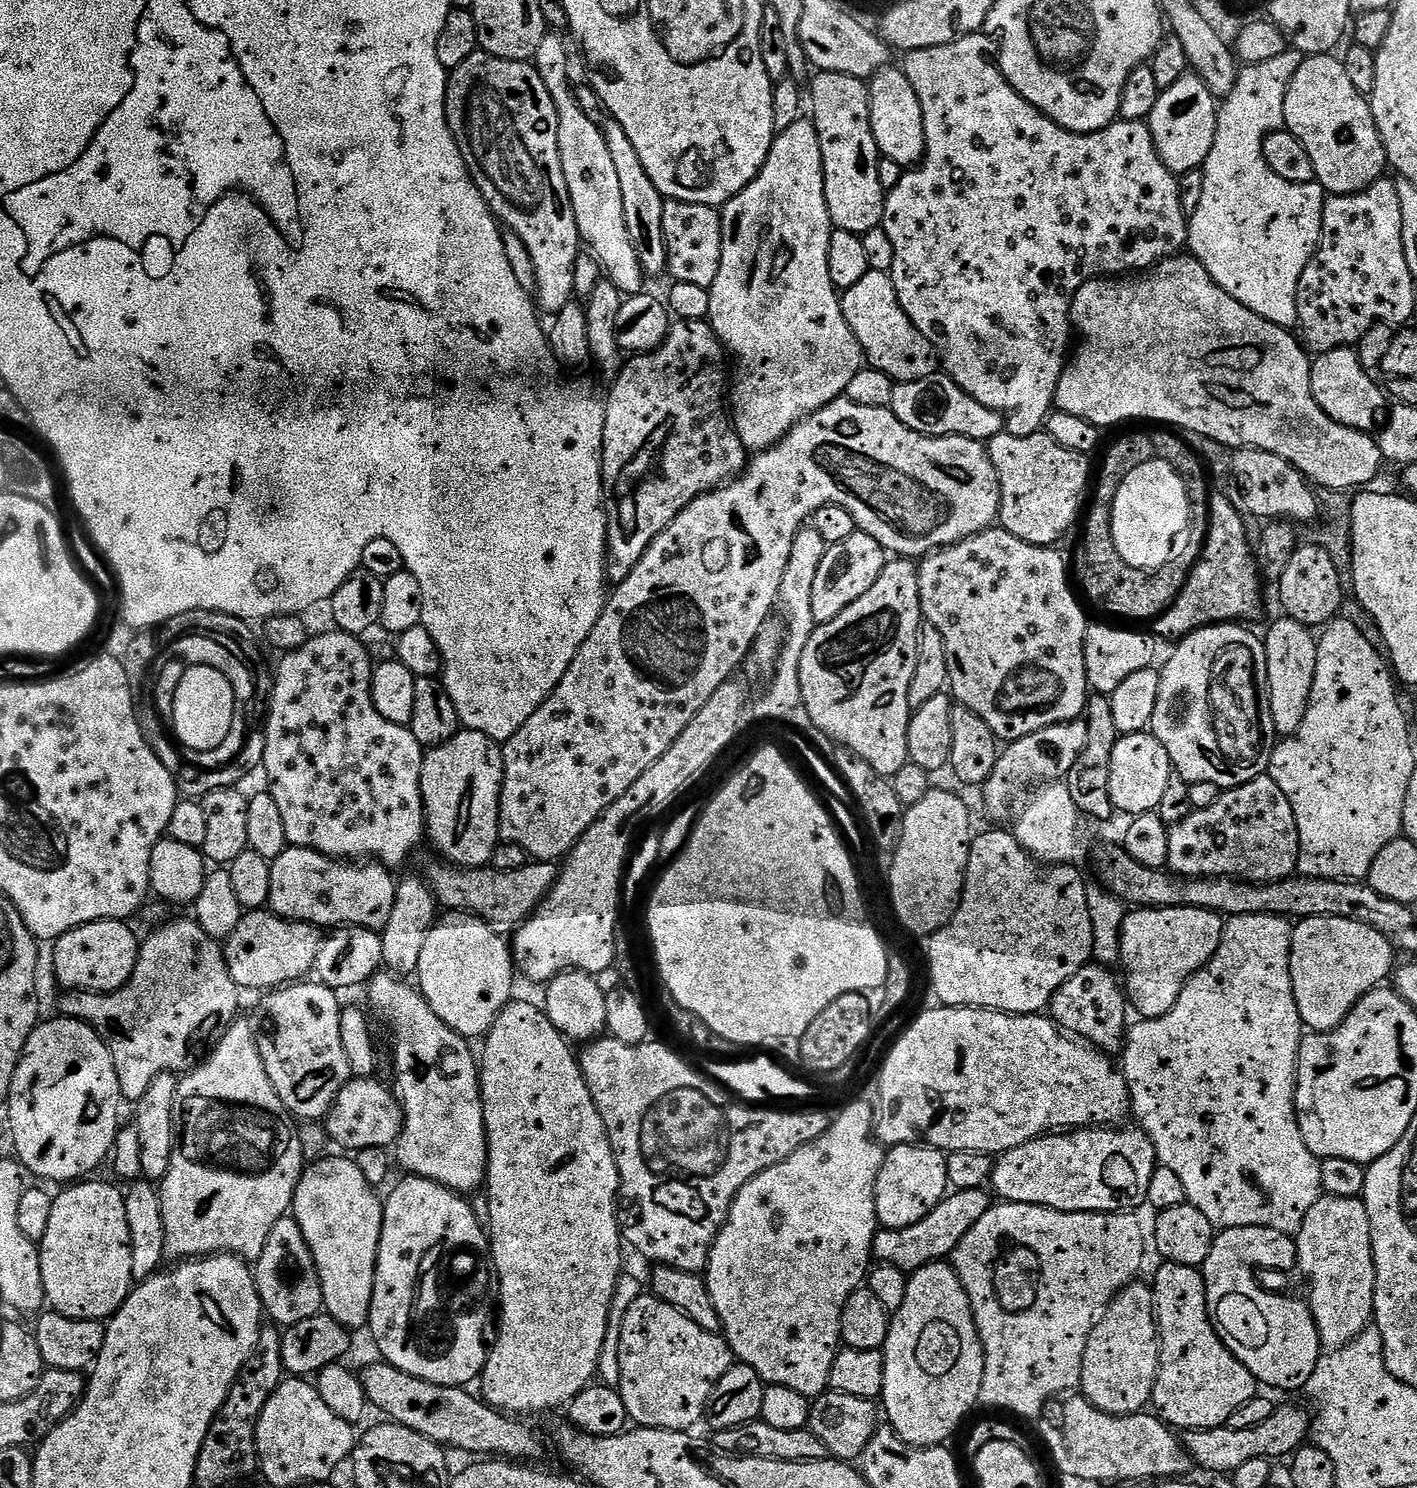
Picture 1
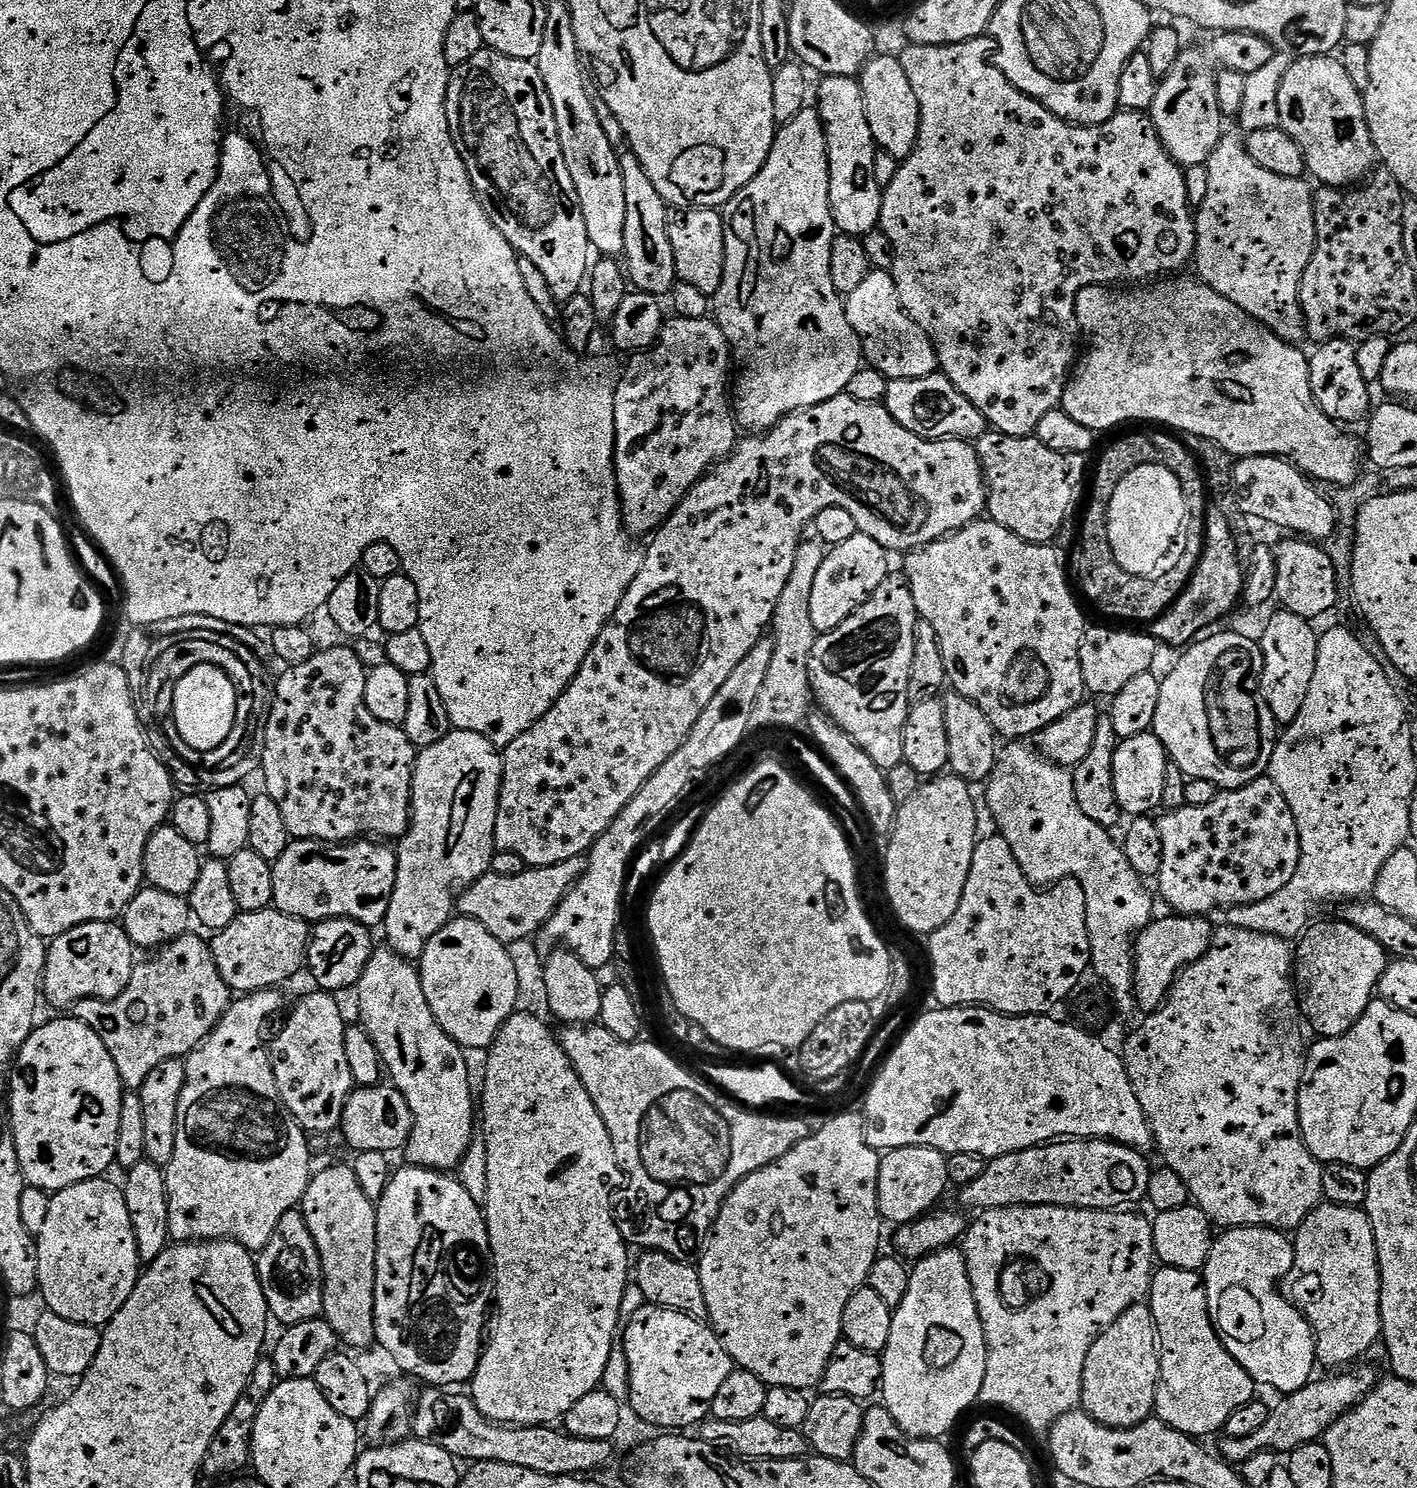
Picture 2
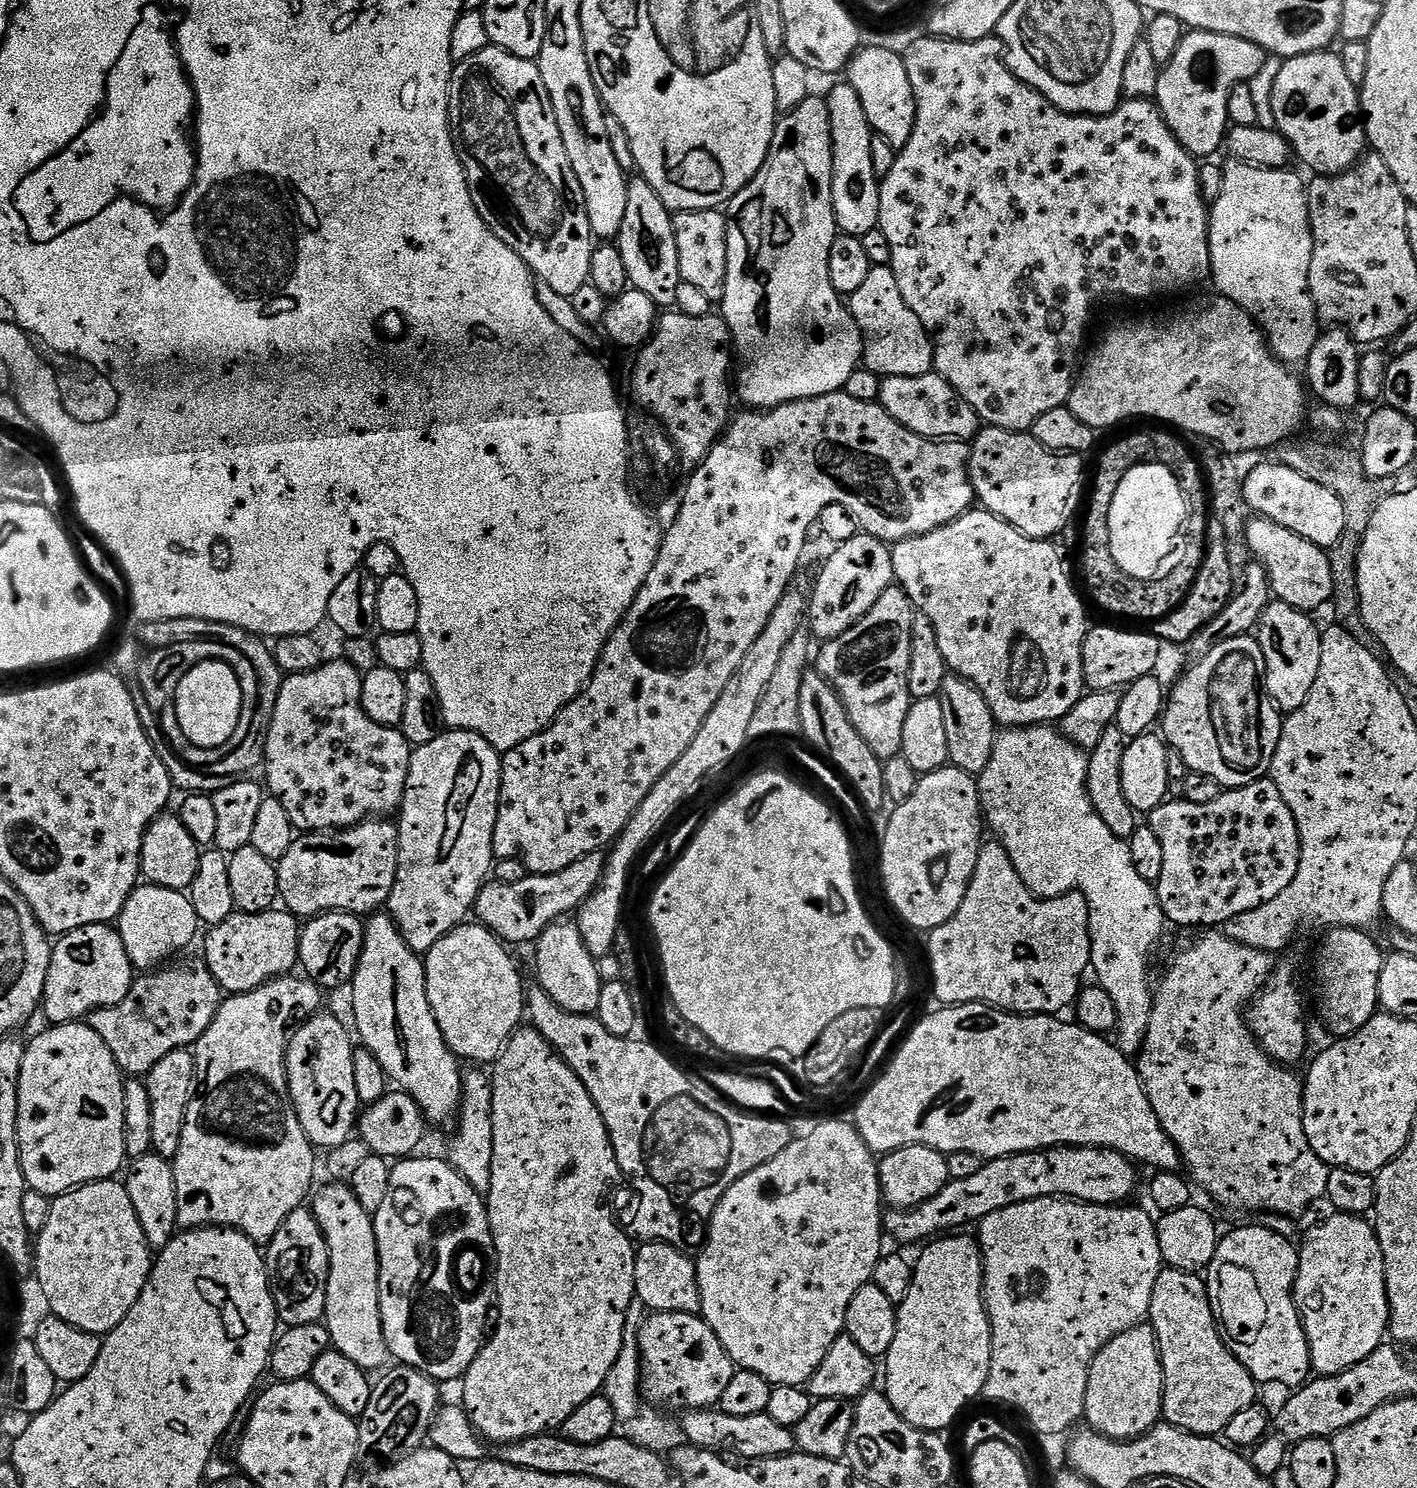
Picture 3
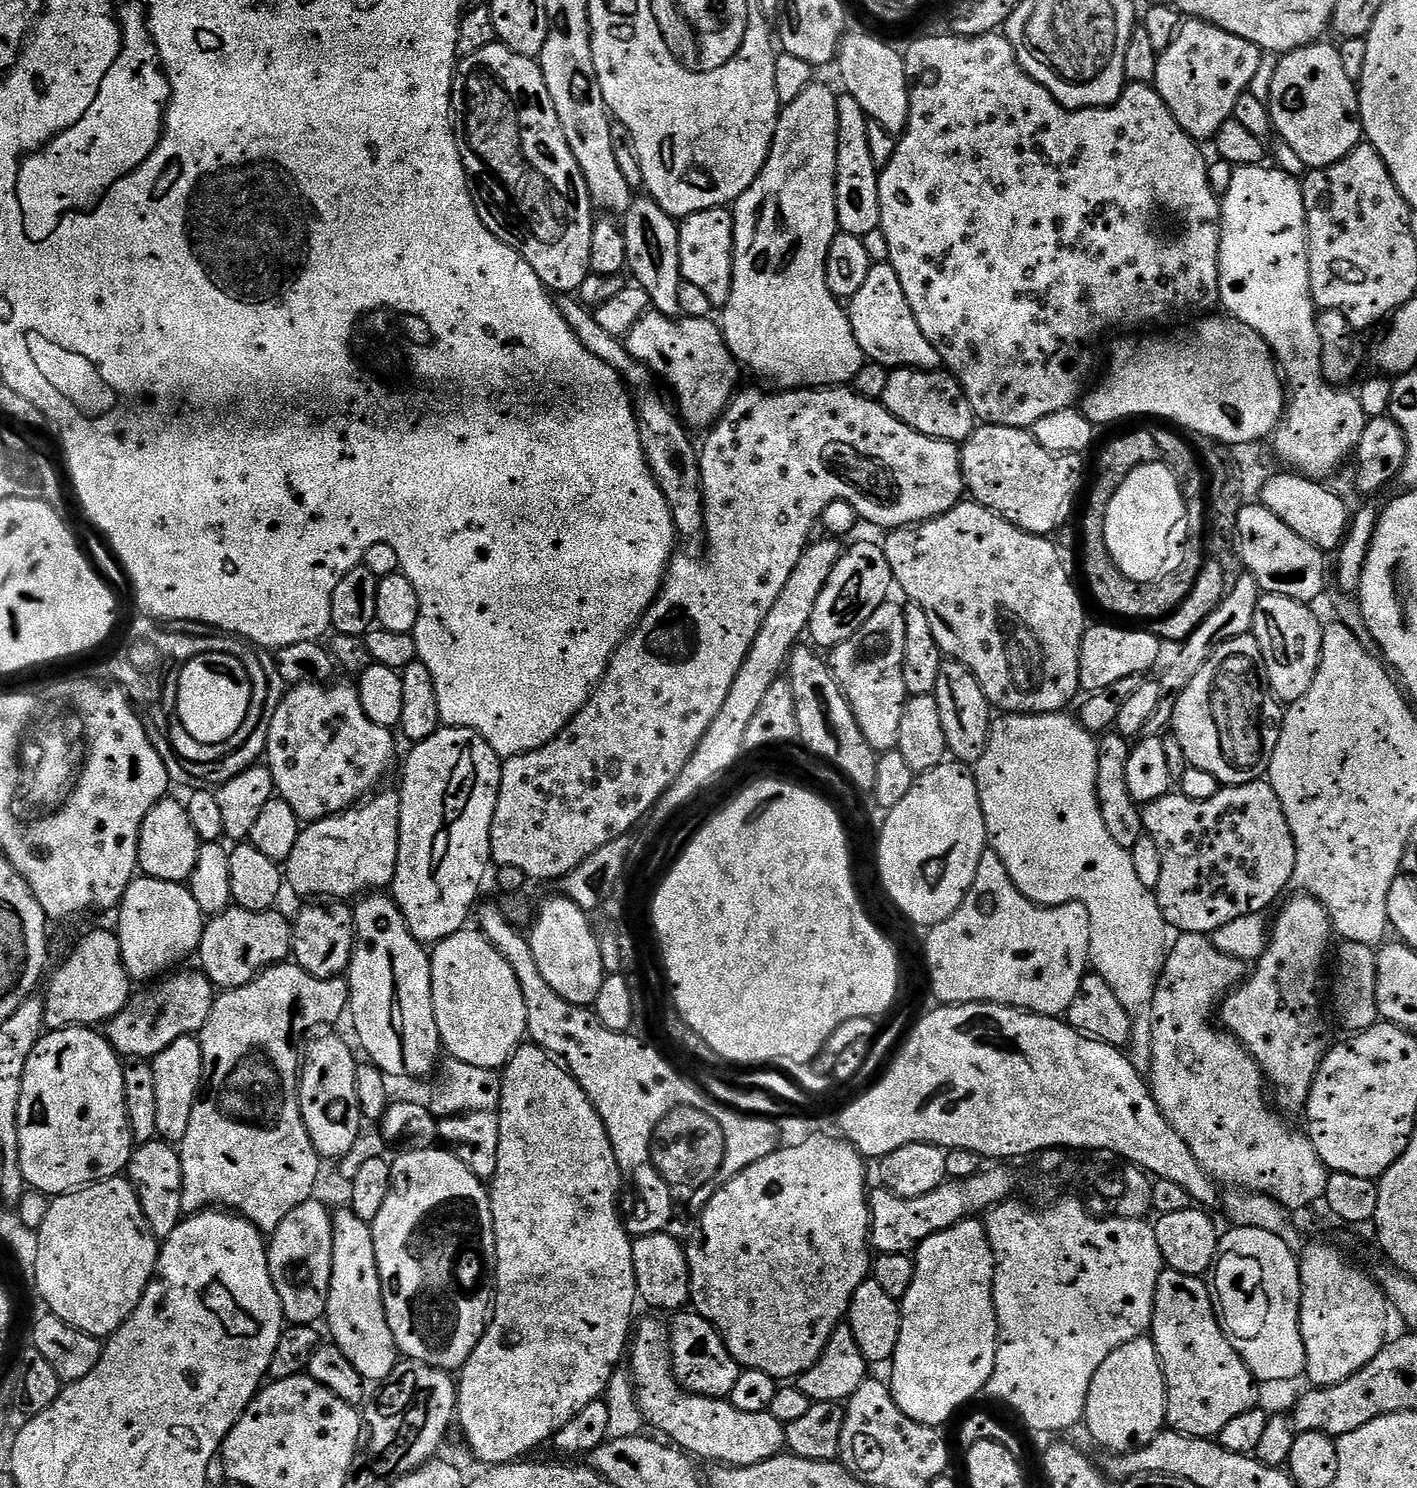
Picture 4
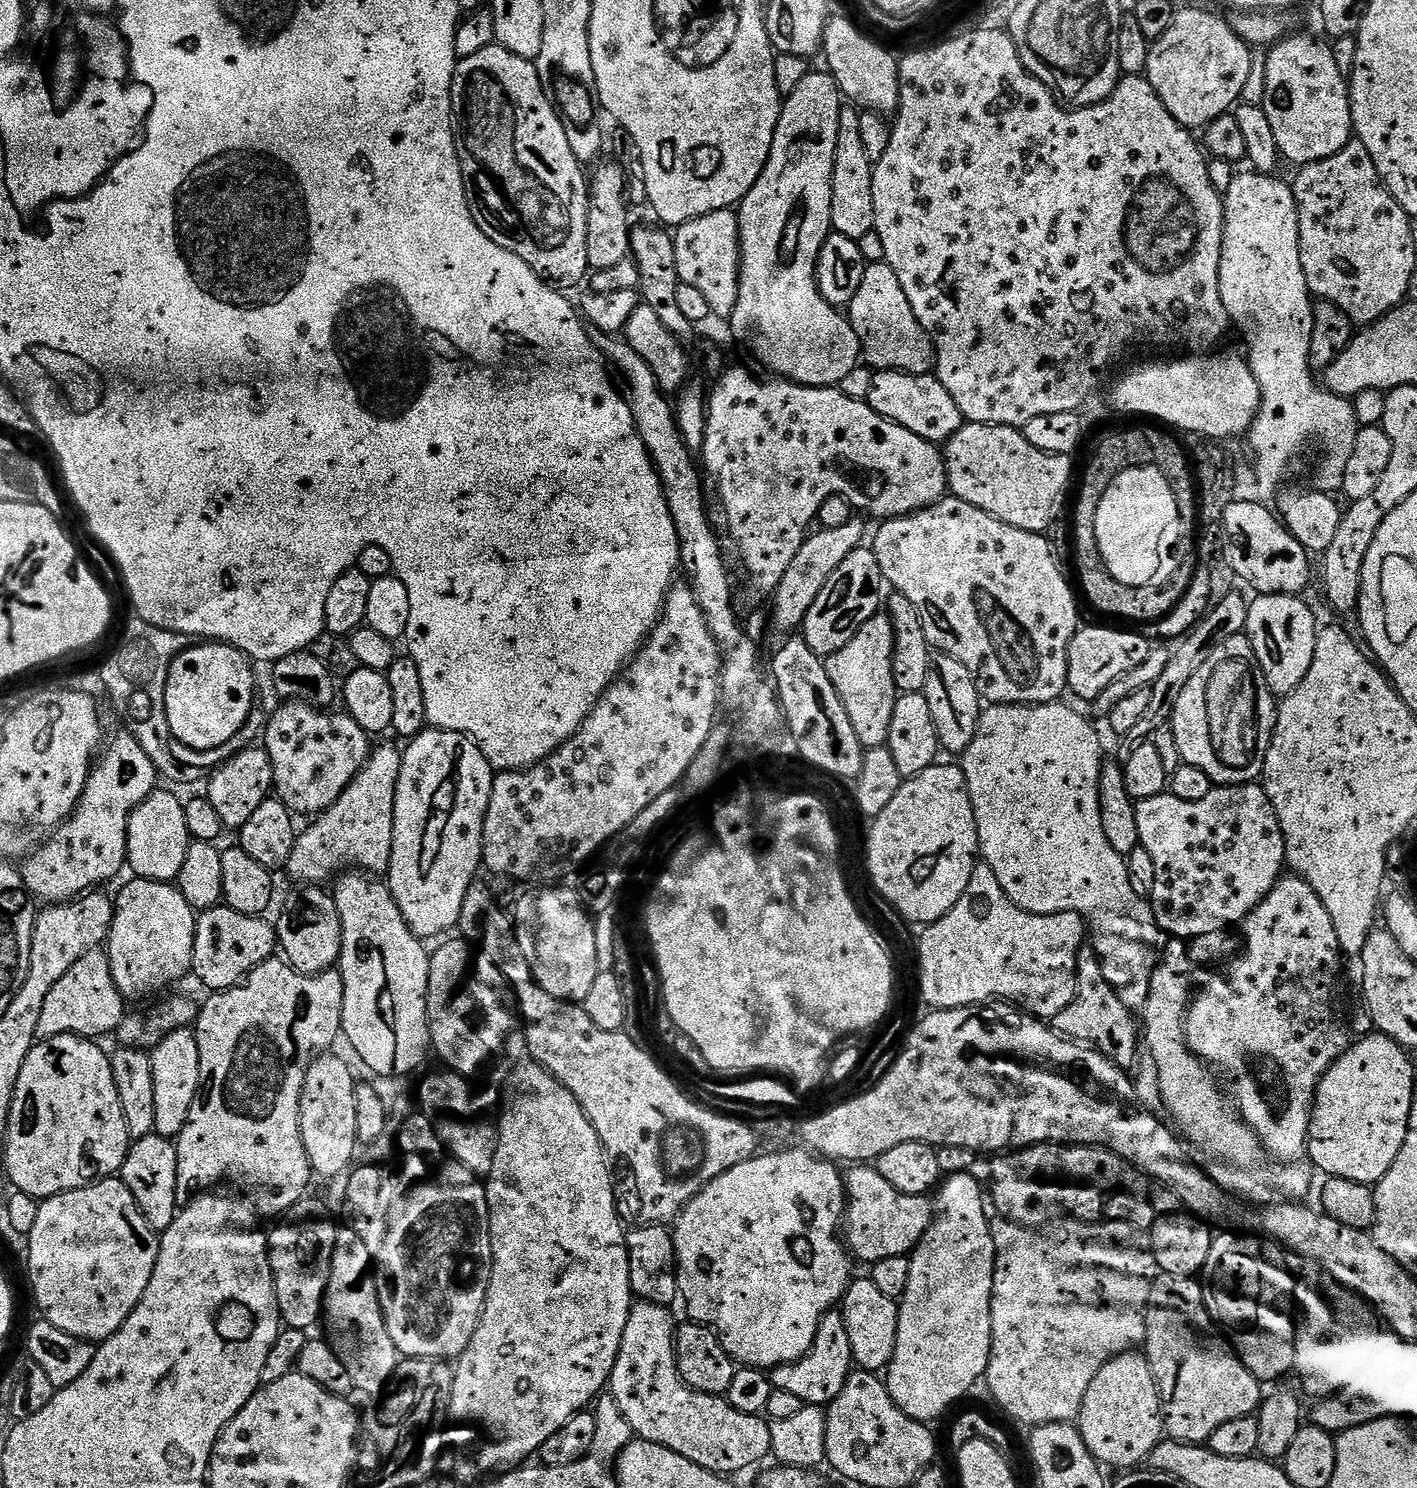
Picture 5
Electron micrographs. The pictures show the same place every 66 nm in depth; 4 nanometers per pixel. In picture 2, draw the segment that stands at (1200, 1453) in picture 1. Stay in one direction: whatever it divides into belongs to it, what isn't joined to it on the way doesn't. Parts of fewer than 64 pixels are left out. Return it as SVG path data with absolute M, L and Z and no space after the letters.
M1353 1367L1341 1371L1341 1376L1328 1376L1325 1380L1313 1379L1305 1388L1297 1392L1290 1392L1279 1397L1280 1400L1269 1411L1266 1423L1254 1434L1246 1434L1246 1438L1224 1436L1218 1451L1225 1460L1242 1466L1254 1454L1259 1452L1275 1452L1277 1454L1291 1454L1298 1446L1317 1443L1338 1418L1342 1418L1350 1409L1361 1404L1362 1401L1376 1389L1378 1375L1372 1368Z

